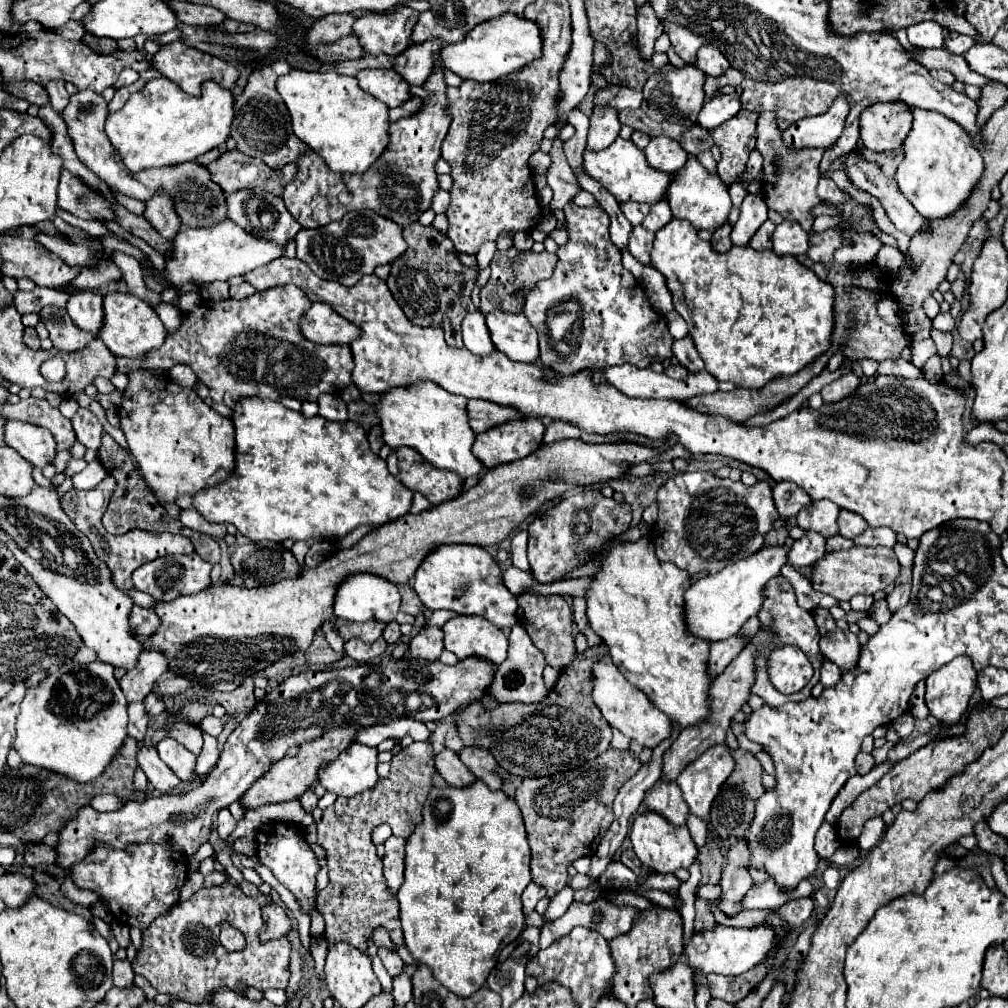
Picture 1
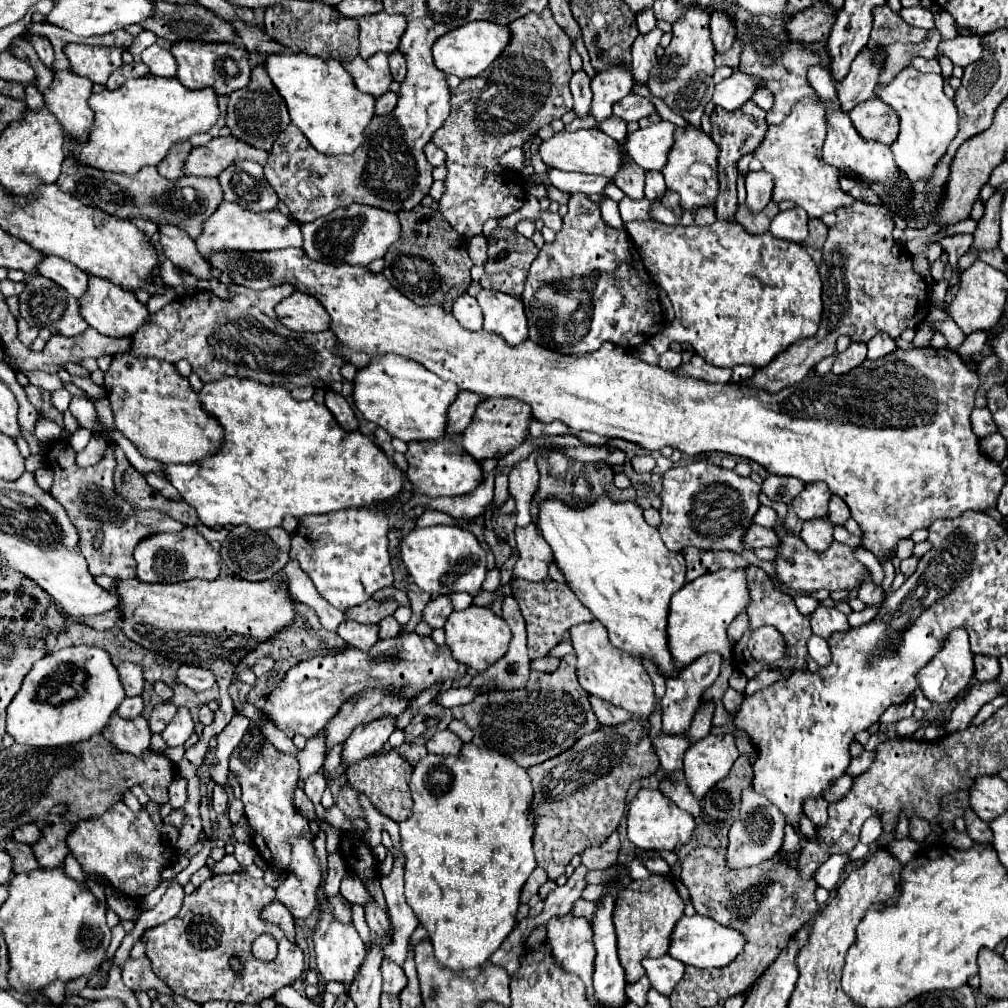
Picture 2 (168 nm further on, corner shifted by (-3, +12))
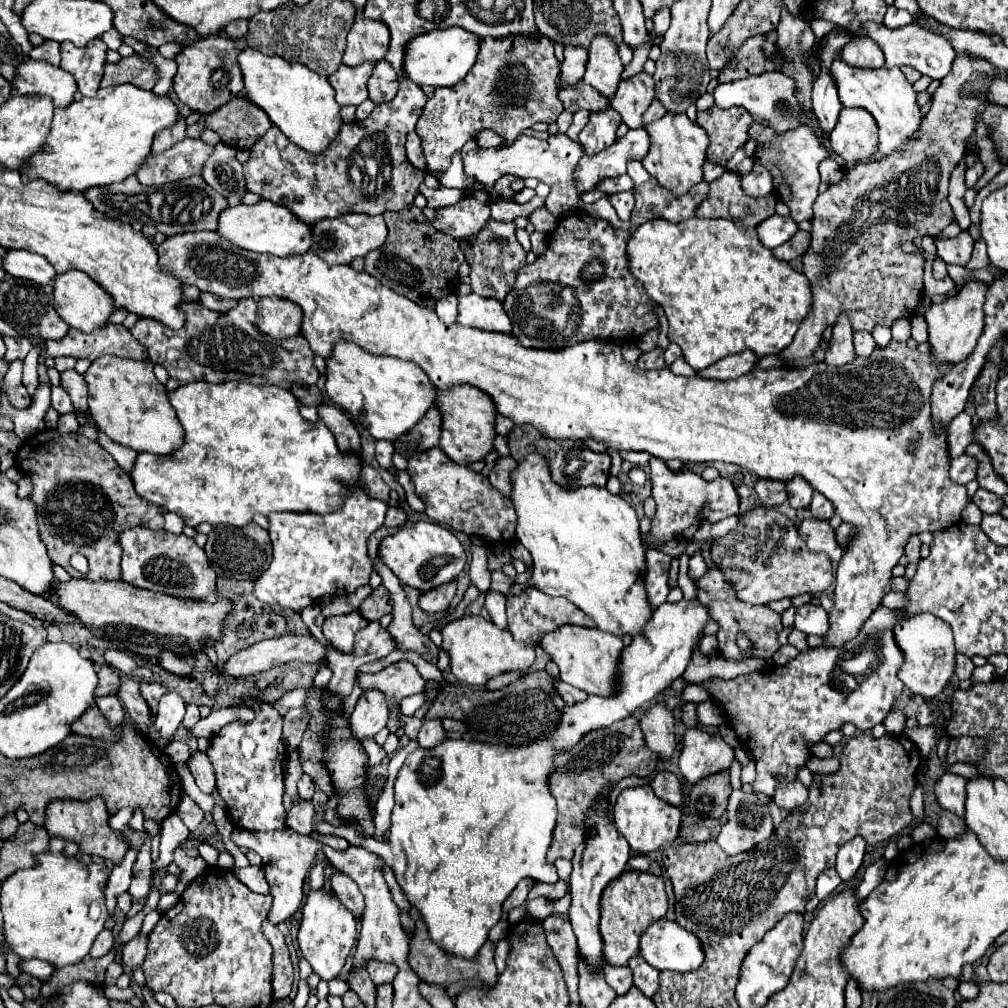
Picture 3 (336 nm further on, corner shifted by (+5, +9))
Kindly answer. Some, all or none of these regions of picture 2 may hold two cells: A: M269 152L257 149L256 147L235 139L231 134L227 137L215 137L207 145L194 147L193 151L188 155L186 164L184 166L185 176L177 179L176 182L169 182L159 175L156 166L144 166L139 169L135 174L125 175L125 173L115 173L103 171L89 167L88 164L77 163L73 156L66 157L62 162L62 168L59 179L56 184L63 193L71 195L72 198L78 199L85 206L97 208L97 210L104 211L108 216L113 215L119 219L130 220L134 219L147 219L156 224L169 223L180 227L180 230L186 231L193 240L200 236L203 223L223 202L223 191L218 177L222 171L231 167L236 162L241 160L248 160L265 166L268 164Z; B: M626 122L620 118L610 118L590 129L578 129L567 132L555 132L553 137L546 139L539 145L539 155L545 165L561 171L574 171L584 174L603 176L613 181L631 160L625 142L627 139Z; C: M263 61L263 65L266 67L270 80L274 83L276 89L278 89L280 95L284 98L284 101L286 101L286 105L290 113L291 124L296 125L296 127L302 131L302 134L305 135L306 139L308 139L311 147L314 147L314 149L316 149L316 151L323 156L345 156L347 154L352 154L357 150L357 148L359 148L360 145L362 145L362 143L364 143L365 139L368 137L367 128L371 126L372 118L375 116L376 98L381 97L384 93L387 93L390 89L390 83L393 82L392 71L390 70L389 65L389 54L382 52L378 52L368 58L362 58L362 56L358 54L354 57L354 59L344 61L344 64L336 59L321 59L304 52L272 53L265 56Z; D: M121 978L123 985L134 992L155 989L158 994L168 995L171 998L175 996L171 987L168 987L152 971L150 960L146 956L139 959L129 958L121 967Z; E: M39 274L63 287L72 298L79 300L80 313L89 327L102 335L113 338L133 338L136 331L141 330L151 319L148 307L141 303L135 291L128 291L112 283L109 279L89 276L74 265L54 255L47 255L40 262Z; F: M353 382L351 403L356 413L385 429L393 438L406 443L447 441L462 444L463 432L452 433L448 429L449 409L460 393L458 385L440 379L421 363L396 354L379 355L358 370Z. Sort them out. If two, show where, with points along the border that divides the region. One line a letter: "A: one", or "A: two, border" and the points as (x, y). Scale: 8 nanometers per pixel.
A: two, border (185, 175), (192, 174), (217, 178)
B: two, border (597, 128), (611, 135), (624, 143)
C: two, border (344, 64), (343, 66), (352, 76), (353, 83), (362, 92), (367, 92), (375, 98)
D: one
E: two, border (89, 276), (85, 293), (78, 299)
F: one

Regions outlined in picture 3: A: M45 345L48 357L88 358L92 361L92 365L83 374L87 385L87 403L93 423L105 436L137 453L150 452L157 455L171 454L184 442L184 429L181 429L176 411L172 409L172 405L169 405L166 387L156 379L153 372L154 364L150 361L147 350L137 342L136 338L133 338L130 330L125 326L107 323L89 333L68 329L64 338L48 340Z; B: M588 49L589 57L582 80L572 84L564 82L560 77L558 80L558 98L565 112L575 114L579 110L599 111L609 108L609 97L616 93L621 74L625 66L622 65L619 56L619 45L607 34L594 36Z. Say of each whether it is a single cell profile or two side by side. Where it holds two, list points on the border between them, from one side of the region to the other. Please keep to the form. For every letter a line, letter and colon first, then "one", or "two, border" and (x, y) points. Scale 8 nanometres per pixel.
A: two, border (148, 359), (137, 360), (104, 354), (92, 361)
B: two, border (582, 80), (595, 89), (608, 97)

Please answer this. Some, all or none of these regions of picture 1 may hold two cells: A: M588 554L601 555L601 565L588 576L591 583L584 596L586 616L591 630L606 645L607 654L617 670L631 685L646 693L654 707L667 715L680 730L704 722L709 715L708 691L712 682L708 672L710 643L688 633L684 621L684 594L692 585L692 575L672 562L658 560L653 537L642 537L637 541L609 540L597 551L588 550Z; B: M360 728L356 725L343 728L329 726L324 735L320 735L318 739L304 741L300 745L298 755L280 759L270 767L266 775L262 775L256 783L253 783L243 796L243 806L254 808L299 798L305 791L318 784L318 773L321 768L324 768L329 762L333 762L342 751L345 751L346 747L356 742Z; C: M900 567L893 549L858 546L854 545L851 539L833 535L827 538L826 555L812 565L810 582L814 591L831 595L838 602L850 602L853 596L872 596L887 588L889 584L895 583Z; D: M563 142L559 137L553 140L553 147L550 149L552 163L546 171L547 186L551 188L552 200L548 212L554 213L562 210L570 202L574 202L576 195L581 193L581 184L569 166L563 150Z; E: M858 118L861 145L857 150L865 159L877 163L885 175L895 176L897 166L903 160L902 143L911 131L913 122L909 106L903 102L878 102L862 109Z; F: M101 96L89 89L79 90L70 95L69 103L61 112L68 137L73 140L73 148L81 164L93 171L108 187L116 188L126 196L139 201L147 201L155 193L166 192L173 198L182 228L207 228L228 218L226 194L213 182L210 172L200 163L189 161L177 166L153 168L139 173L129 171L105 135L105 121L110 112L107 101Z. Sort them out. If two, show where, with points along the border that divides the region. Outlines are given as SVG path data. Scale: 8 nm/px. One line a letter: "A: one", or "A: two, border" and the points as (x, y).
A: one
B: one
C: two, border (854, 545), (849, 548), (826, 552)
D: one
E: two, border (861, 145), (876, 151), (901, 148)
F: one

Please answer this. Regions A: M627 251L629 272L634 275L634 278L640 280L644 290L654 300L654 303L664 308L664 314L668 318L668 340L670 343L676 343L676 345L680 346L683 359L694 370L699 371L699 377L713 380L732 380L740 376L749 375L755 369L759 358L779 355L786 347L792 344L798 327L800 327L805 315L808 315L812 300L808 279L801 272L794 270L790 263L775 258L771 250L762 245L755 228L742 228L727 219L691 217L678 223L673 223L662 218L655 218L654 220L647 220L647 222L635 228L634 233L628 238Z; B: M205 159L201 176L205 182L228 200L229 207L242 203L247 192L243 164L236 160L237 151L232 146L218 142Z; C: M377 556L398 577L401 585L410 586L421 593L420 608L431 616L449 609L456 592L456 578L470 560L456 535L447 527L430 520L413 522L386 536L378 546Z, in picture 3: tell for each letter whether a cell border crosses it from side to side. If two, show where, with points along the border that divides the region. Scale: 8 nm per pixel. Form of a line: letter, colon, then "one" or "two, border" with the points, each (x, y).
A: two, border (759, 357), (751, 349), (746, 348), (736, 353), (730, 353), (699, 371)
B: one
C: two, border (455, 581), (452, 579), (440, 583), (421, 593)

